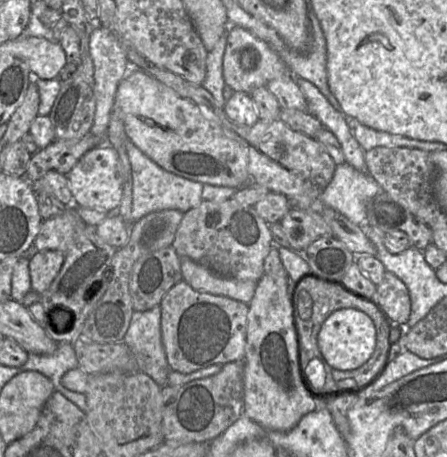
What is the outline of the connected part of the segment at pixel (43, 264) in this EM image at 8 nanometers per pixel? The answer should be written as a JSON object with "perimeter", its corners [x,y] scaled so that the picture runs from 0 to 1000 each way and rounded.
{"perimeter":[[[98,547],[78,554],[65,571],[69,635],[96,643],[130,602],[145,556],[130,547]]]}

